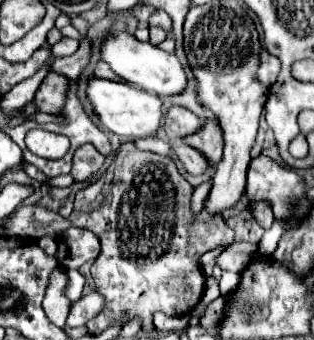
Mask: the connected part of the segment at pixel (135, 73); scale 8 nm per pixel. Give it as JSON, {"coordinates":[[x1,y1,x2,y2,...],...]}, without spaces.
{"coordinates":[[107,33,107,39,101,49,101,57,105,63,111,65,111,69,127,83,137,85,149,93,155,93,159,97,171,97,181,95,187,87,185,69,175,53,167,53,151,43,143,43,135,39,129,33]]}

